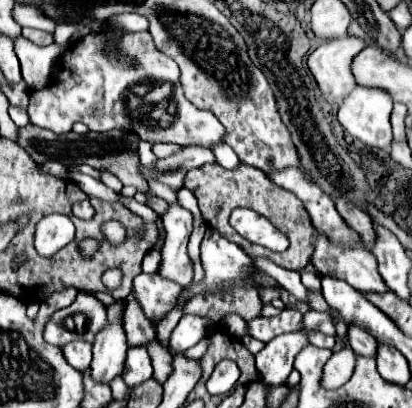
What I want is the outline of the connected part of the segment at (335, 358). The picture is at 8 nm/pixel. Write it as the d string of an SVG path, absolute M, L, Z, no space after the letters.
M344 347L342 351L334 353L328 363L324 365L324 373L322 373L322 379L320 379L320 385L324 389L338 389L340 385L344 385L352 371L354 371L354 353L350 347Z

